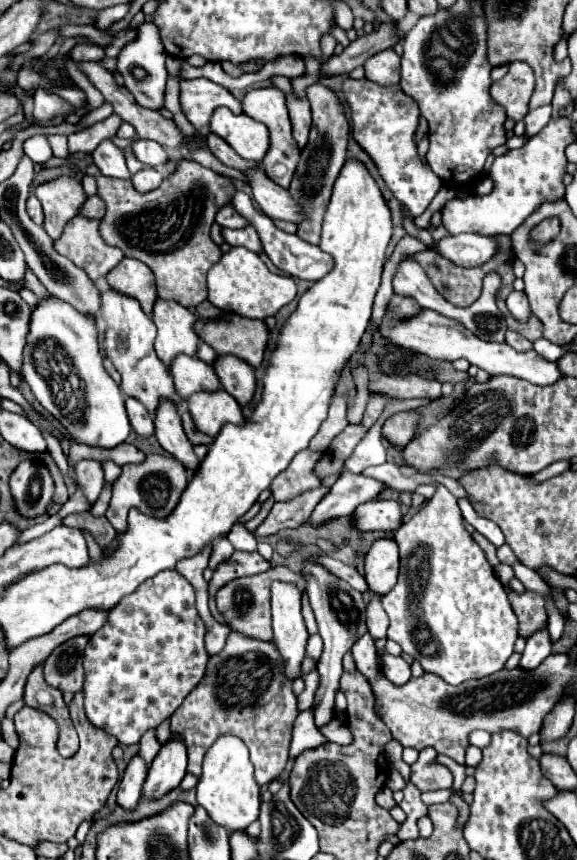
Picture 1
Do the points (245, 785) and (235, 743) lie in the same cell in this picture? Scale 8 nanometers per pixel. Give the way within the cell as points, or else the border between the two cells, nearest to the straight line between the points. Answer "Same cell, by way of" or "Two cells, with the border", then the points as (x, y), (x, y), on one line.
Same cell, by way of (241, 764)

